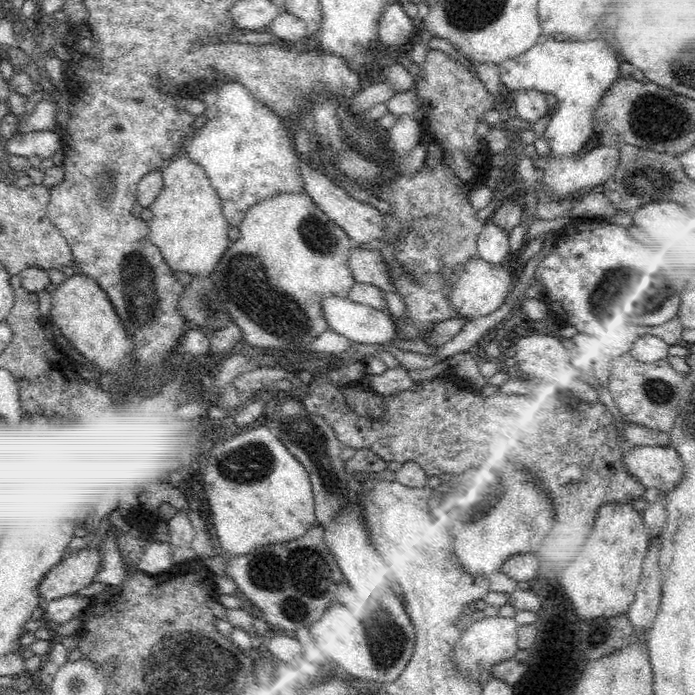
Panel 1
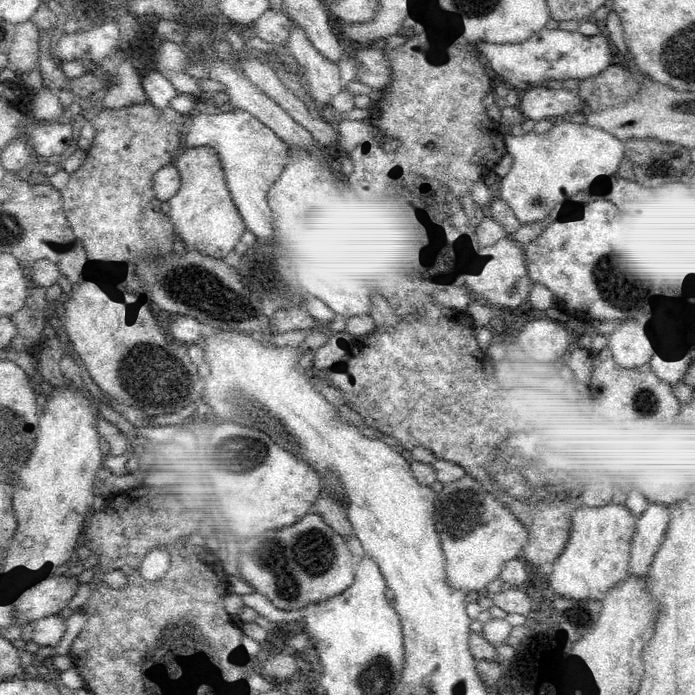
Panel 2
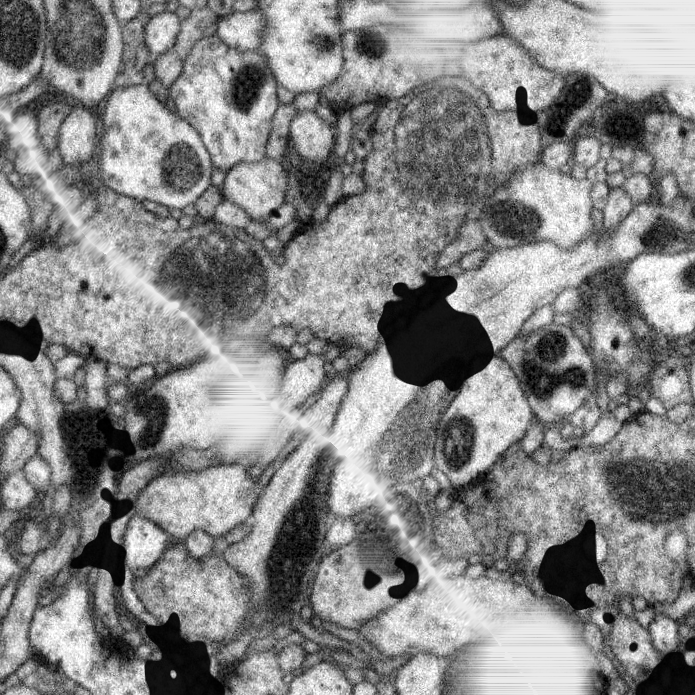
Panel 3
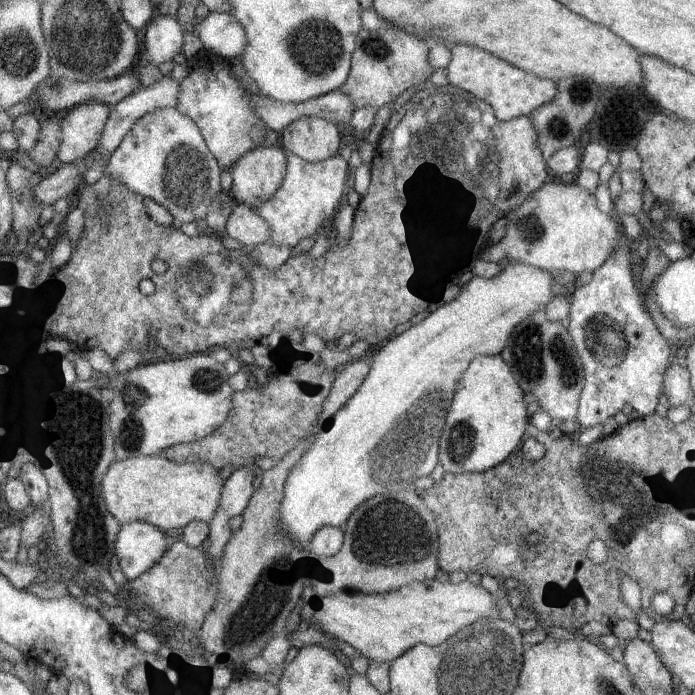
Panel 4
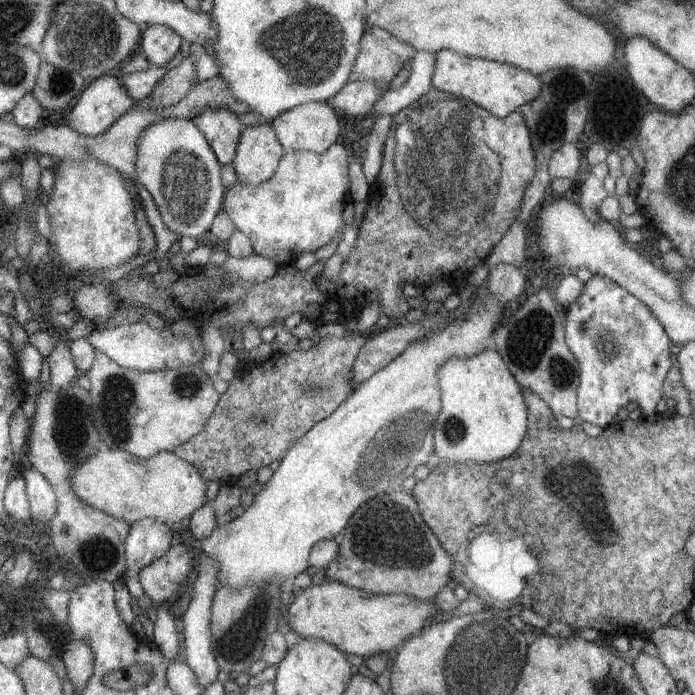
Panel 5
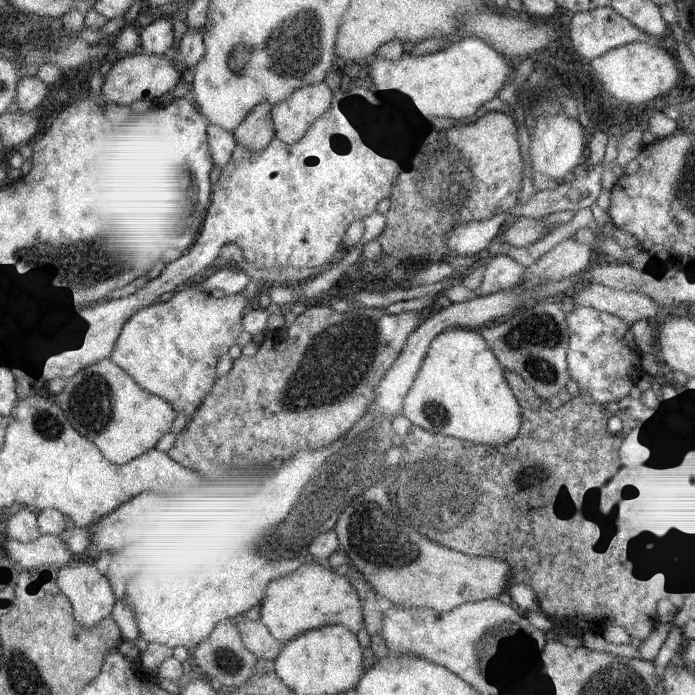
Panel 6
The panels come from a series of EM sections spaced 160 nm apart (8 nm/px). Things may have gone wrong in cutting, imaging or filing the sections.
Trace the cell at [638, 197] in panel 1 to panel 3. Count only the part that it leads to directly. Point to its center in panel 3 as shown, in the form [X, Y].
[136, 57]

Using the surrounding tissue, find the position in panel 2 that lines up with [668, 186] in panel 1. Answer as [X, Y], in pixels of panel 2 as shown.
[677, 173]

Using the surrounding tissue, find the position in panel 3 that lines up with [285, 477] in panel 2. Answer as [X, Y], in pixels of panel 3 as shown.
[477, 394]

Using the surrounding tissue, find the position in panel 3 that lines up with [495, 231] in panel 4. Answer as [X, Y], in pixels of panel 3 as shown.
[490, 226]

